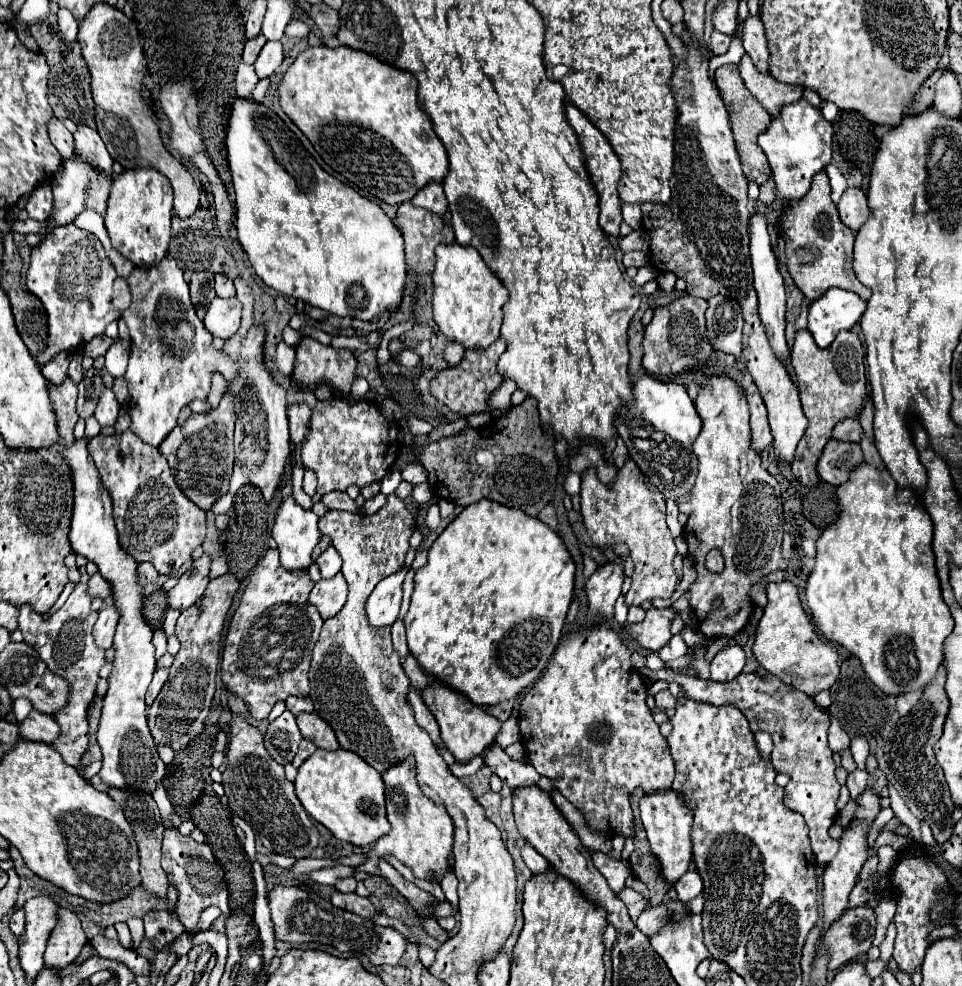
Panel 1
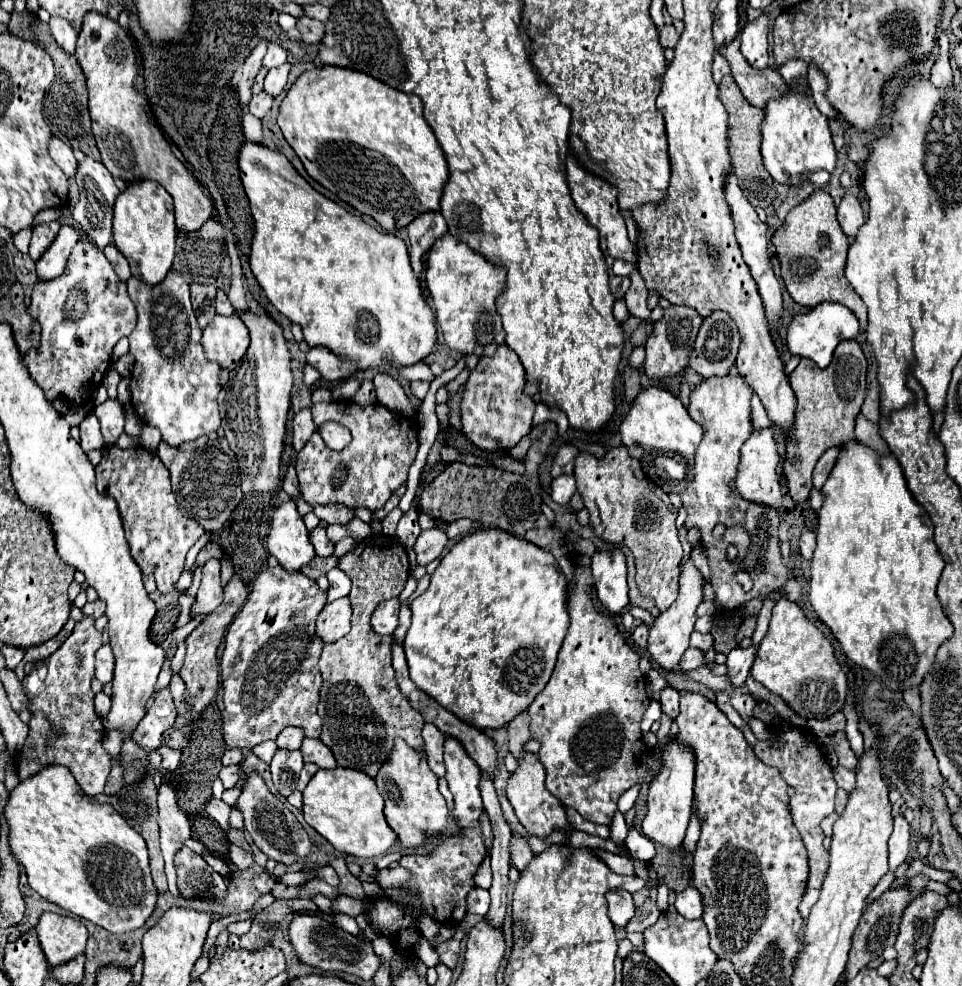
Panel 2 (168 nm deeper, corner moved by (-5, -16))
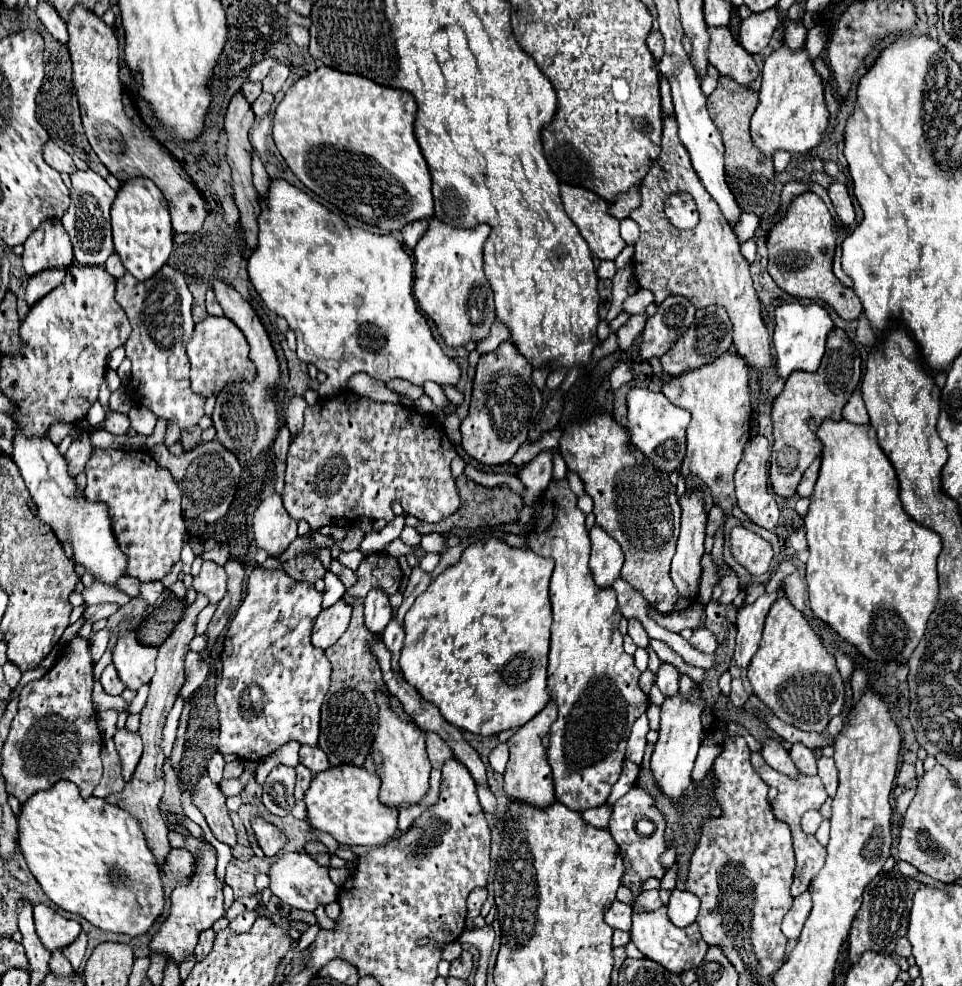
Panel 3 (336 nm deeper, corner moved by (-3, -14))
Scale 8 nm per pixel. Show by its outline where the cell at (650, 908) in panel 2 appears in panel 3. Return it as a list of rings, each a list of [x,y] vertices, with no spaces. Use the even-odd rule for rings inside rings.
[[[645,890],[645,892],[639,896],[639,900],[637,900],[635,906],[637,906],[639,910],[657,910],[657,908],[661,908],[663,902],[661,902],[661,898],[659,898],[659,890]]]

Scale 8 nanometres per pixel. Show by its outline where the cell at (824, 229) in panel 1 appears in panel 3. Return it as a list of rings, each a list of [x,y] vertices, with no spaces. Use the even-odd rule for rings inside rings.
[[[815,192],[799,194],[791,200],[785,216],[769,230],[767,250],[769,264],[767,272],[775,284],[795,298],[823,300],[829,304],[843,320],[857,320],[863,306],[851,288],[845,288],[831,270],[835,254],[837,224],[829,214],[825,202]]]

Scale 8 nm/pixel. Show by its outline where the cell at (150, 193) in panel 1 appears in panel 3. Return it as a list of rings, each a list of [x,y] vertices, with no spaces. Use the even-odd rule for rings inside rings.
[[[129,178],[117,190],[111,206],[111,226],[115,252],[119,254],[127,272],[137,280],[149,280],[167,262],[173,244],[173,228],[167,202],[161,190],[147,178]]]

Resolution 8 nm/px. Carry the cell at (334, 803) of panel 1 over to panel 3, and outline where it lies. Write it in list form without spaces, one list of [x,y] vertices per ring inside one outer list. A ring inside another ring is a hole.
[[[347,764],[345,766],[331,766],[325,772],[315,774],[311,780],[311,786],[305,794],[307,820],[317,830],[331,834],[339,844],[345,844],[345,846],[383,846],[385,842],[389,842],[391,838],[397,836],[397,808],[385,806],[379,802],[379,798],[377,798],[379,786],[381,786],[379,776],[367,772],[365,768],[347,766]]]

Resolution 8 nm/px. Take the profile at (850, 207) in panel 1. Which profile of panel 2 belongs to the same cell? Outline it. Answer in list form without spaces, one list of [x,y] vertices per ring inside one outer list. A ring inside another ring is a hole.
[[[845,194],[843,202],[837,206],[837,220],[841,224],[841,230],[849,236],[849,240],[855,240],[857,230],[863,226],[865,216],[861,210],[859,200],[853,194]]]

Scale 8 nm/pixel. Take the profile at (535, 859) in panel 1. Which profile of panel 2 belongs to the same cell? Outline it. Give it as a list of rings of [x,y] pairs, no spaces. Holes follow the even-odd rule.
[[[511,834],[511,862],[519,868],[519,870],[525,870],[527,864],[533,860],[533,852],[531,848],[527,846],[527,840],[523,840],[519,834]]]

